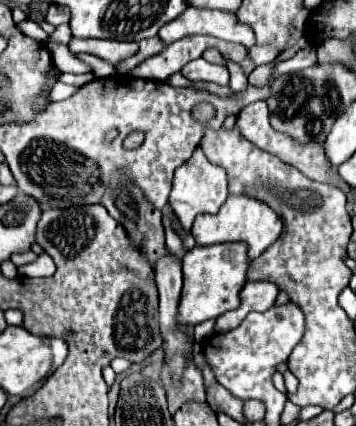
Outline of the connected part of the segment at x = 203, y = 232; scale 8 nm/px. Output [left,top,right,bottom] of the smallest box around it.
[193,195,283,259]

